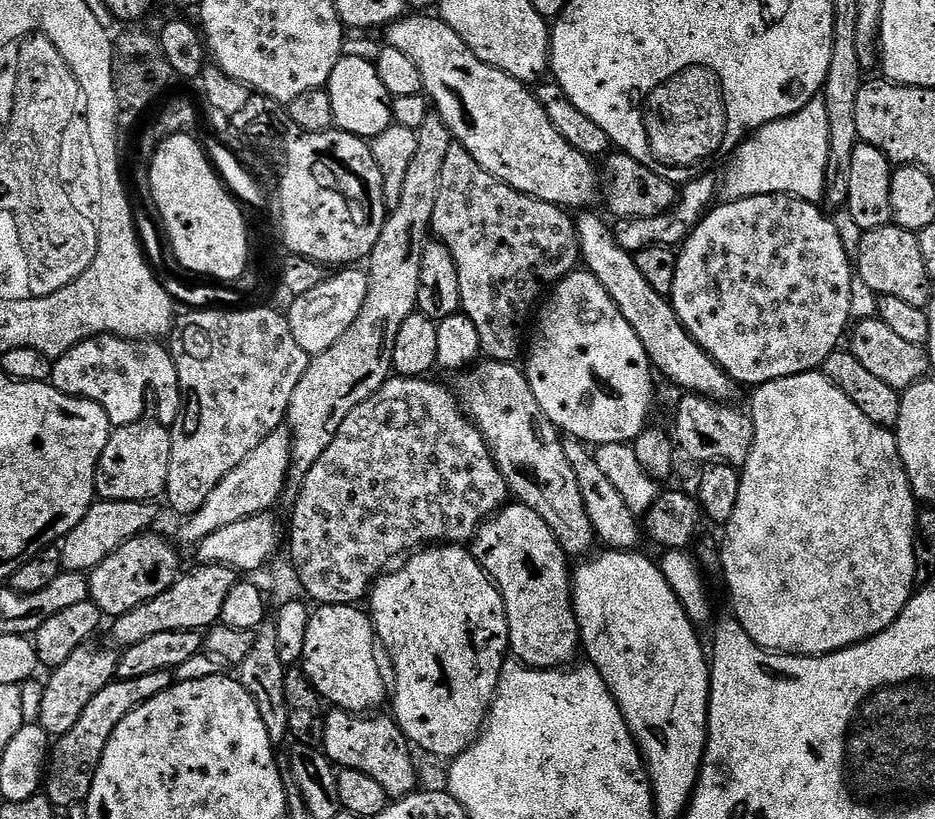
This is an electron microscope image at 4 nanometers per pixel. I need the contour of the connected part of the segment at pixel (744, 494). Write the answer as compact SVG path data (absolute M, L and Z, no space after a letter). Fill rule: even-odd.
M823 371L803 372L797 376L787 376L759 385L752 396L752 425L754 442L740 472L738 506L730 514L730 522L723 529L724 548L719 549L719 567L724 568L724 580L732 595L732 608L738 623L750 634L752 641L773 654L786 656L829 656L843 648L863 644L871 636L882 634L902 614L914 595L915 582L915 542L918 539L918 501L910 490L902 458L898 454L895 431L878 426L838 390L824 376Z

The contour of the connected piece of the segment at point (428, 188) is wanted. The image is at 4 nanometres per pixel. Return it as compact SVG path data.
M437 114L428 115L416 137L418 151L406 169L406 182L402 182L398 190L400 201L393 212L391 209L387 213L382 234L378 234L378 242L366 261L366 302L362 302L362 310L358 318L354 318L354 326L350 326L350 330L346 330L330 350L315 353L309 359L306 374L302 374L302 382L294 386L286 417L295 440L293 438L290 444L290 465L283 494L285 501L295 502L300 497L306 474L314 462L326 454L326 446L334 442L350 410L366 402L366 398L376 393L393 375L394 338L398 338L402 322L417 311L422 254L424 245L430 240L442 162L446 162L446 150L450 150L454 137Z

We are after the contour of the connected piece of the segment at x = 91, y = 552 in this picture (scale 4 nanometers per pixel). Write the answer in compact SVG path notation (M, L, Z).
M100 500L88 509L86 518L70 530L70 534L59 541L60 566L65 572L91 573L110 554L114 554L130 538L139 536L153 527L156 520L156 507L152 502L118 502Z

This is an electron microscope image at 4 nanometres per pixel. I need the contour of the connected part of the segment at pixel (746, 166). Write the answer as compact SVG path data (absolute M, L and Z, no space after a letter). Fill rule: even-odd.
M823 99L811 100L802 110L784 120L776 120L751 133L727 161L728 169L718 180L721 201L745 200L755 196L797 196L800 200L819 201L824 194L826 158L830 150L830 121L826 118Z

